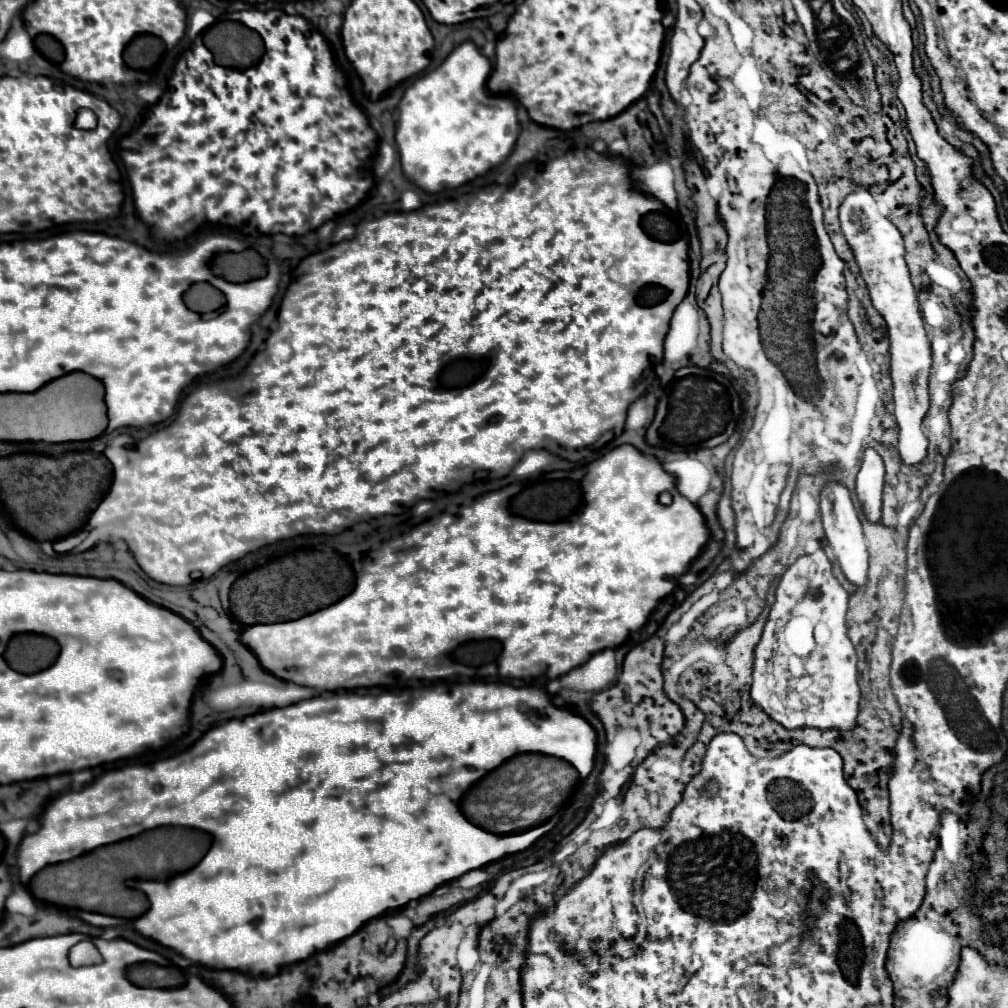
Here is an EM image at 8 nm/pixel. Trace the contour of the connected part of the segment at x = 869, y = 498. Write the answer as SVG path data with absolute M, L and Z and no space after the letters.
M866 447L862 453L858 477L856 477L856 495L862 503L864 515L870 521L880 519L882 487L884 487L884 461L876 453L876 449Z

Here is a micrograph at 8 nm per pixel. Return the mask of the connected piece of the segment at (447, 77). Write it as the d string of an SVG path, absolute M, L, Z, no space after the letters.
M466 41L446 57L446 63L416 79L400 99L394 139L400 153L402 173L422 191L440 193L444 189L456 189L500 165L510 155L520 131L516 103L510 95L488 95L486 81L490 73L490 61L480 53L474 43Z

